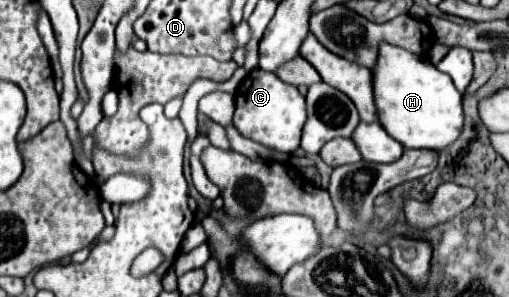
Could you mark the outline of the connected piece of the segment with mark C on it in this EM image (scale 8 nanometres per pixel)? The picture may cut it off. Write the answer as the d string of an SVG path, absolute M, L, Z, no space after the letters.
M253 69L235 91L235 117L233 117L235 129L243 137L253 139L269 149L281 153L293 153L299 147L305 119L307 119L305 97L297 91L295 85L283 83L273 73L267 73L263 69Z

